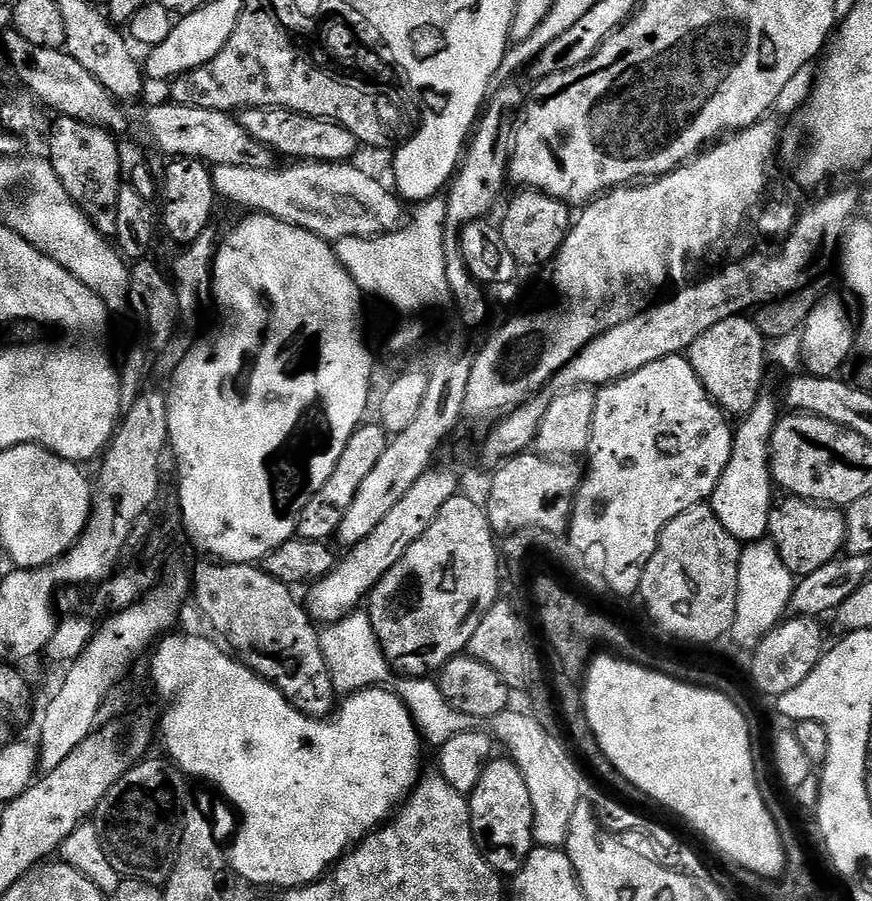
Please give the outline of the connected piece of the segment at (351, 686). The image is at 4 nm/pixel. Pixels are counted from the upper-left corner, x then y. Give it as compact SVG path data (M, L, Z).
M353 611L347 619L325 627L320 632L320 645L337 693L360 693L373 686L391 685L394 669L386 658L384 648L380 645L380 639L372 625L371 615L367 611Z

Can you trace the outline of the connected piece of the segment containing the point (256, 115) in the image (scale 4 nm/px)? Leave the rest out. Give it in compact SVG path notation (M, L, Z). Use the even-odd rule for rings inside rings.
M245 108L239 113L240 125L254 138L271 148L273 153L290 157L296 162L325 160L331 164L348 162L359 153L362 145L346 126L334 120L319 120L285 108Z

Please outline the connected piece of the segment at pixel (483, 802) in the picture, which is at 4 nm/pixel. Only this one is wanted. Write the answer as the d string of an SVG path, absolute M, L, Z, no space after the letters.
M511 758L493 759L485 767L482 783L471 793L472 829L476 845L488 857L488 864L501 877L512 878L524 868L524 863L534 851L535 812L530 789L522 770Z

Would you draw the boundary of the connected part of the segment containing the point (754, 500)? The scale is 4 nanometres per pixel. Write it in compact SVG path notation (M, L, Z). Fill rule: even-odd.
M762 394L751 414L743 417L733 435L730 462L710 497L710 507L728 533L741 544L759 543L767 537L769 514L774 507L771 438L780 419L779 403Z

